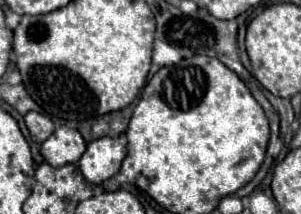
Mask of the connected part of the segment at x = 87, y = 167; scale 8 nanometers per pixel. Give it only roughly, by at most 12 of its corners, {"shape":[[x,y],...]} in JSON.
{"shape":[[104,136],[88,144],[78,164],[88,182],[118,174],[126,148]]}

